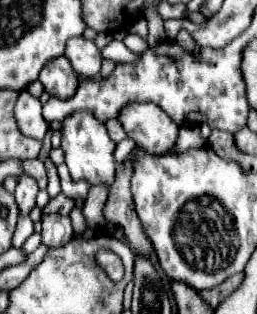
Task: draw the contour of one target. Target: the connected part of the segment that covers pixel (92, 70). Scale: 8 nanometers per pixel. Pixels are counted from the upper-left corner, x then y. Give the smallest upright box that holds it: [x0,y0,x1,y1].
[64,35,102,77]

